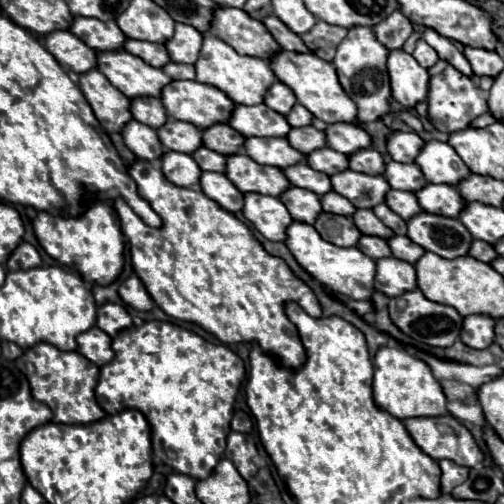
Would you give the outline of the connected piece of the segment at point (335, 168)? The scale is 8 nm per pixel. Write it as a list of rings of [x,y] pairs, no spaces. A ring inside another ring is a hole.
[[[330,147],[312,151],[308,155],[308,165],[316,171],[322,171],[326,175],[336,175],[338,171],[346,171],[348,169],[348,157],[344,153],[338,153]]]

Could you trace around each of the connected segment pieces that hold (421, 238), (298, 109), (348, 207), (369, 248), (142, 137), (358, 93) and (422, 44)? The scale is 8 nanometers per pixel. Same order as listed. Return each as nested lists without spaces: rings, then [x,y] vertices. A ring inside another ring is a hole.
[[[420,213],[408,219],[408,237],[444,259],[464,257],[474,241],[472,233],[460,223],[460,219],[448,219],[432,213]]]
[[[294,105],[294,109],[290,111],[290,115],[286,115],[286,119],[288,119],[288,123],[290,123],[292,127],[306,127],[306,125],[312,125],[314,115],[312,115],[306,107]]]
[[[334,191],[322,195],[320,201],[322,201],[322,209],[328,213],[336,213],[336,215],[344,215],[344,217],[352,217],[356,213],[356,207],[352,207],[352,203],[348,203],[348,199],[344,199],[342,195],[336,195]]]
[[[362,235],[360,241],[358,241],[358,249],[360,249],[364,255],[368,255],[368,257],[372,257],[372,259],[376,259],[376,261],[392,255],[388,243],[386,243],[384,239],[372,237],[372,235]]]
[[[130,121],[124,131],[122,131],[122,137],[124,137],[124,143],[128,145],[128,149],[140,157],[140,159],[146,159],[146,161],[158,161],[162,159],[162,147],[160,147],[160,141],[158,141],[158,135],[152,127],[144,125],[144,123],[138,123],[138,121]]]
[[[350,27],[346,39],[338,45],[332,65],[338,71],[340,85],[358,105],[358,119],[362,123],[376,121],[382,115],[390,113],[392,89],[390,89],[386,61],[388,61],[388,49],[378,41],[374,29],[370,27]]]
[[[418,39],[418,43],[416,43],[416,49],[414,49],[414,57],[416,57],[416,61],[422,65],[422,67],[426,67],[426,69],[430,69],[432,65],[436,65],[438,63],[438,55],[436,55],[436,51],[424,41],[424,39]]]

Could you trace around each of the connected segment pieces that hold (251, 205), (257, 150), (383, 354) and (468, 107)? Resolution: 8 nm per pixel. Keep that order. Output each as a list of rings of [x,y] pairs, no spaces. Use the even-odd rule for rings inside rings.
[[[244,193],[244,217],[270,241],[288,239],[286,229],[292,223],[288,209],[278,197],[260,195],[260,193]]]
[[[250,137],[244,143],[244,151],[248,157],[252,157],[260,165],[274,165],[280,169],[292,167],[296,163],[306,161],[306,155],[296,151],[286,139],[282,137]]]
[[[380,347],[374,357],[374,403],[396,419],[446,415],[446,397],[430,367],[400,347]]]
[[[448,65],[440,75],[436,75],[436,77],[430,79],[428,107],[430,107],[428,119],[434,123],[434,127],[438,131],[448,131],[448,133],[466,129],[474,117],[484,115],[488,111],[486,97],[482,95],[482,91],[478,87],[478,81],[466,77],[460,71],[456,71],[452,65]]]

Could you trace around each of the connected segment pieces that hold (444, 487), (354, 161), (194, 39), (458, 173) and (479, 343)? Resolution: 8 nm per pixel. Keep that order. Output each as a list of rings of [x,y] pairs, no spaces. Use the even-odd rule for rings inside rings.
[[[448,459],[440,461],[440,469],[442,469],[442,477],[440,477],[440,491],[442,493],[450,493],[456,485],[464,483],[468,479],[468,471],[470,471],[466,467],[456,465],[454,461],[448,461]]]
[[[362,149],[354,155],[350,155],[350,169],[360,171],[366,175],[384,175],[384,155],[378,153],[376,149]]]
[[[176,23],[176,33],[166,47],[174,63],[196,63],[202,47],[202,35],[190,25]]]
[[[428,141],[416,157],[416,165],[422,169],[428,183],[446,183],[454,187],[472,173],[456,155],[454,147],[440,141]]]
[[[468,315],[464,317],[460,339],[464,341],[464,345],[472,349],[484,349],[494,343],[494,337],[496,337],[494,329],[496,329],[496,321],[492,317]]]

